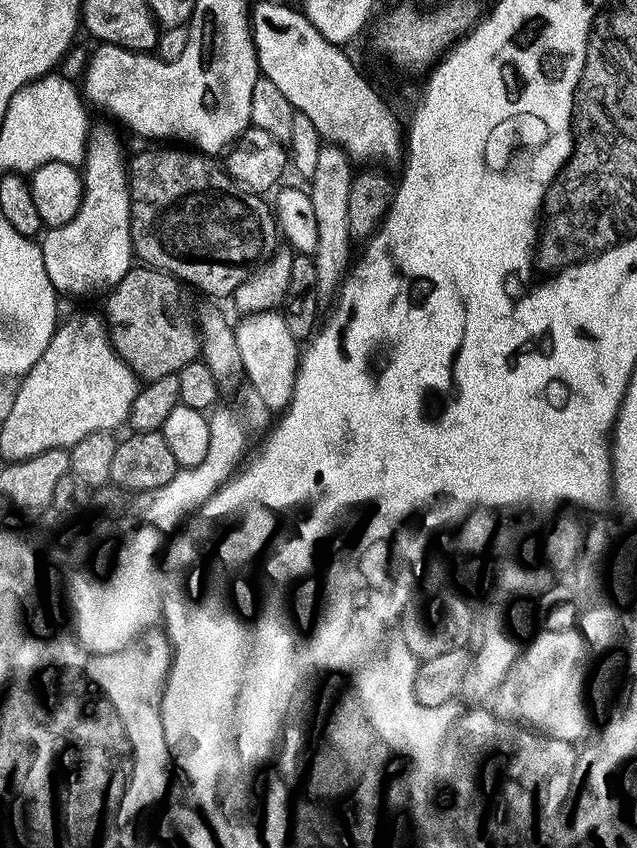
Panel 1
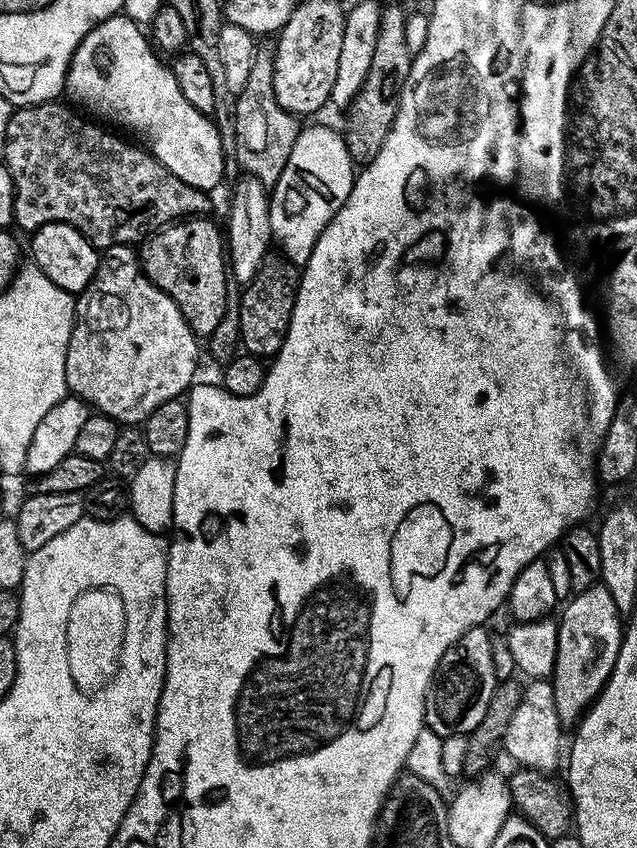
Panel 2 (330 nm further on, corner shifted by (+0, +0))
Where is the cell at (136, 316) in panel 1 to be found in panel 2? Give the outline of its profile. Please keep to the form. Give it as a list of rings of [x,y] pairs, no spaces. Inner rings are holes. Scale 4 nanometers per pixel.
[[[207,215],[181,218],[153,232],[139,245],[138,255],[144,273],[174,301],[197,337],[207,338],[221,322],[227,310],[230,272],[226,267],[226,236]]]

